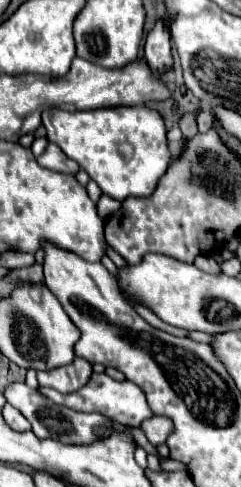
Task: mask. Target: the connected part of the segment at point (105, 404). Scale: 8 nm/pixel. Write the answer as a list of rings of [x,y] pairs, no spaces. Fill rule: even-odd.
[[[92,373],[90,381],[84,387],[80,387],[78,391],[68,393],[68,395],[62,395],[62,393],[50,389],[50,387],[40,387],[38,391],[44,397],[58,403],[58,405],[70,407],[74,411],[96,411],[96,413],[108,415],[108,419],[112,419],[112,421],[116,421],[116,423],[120,423],[124,427],[138,427],[144,419],[152,417],[152,411],[150,411],[150,407],[146,403],[146,397],[136,385],[132,385],[130,381],[114,381],[106,373]]]

